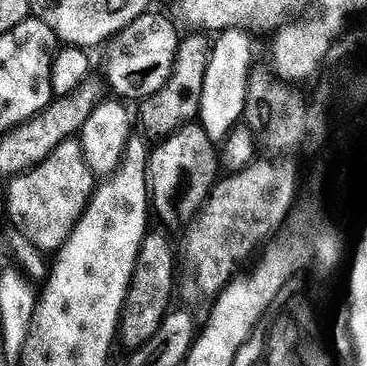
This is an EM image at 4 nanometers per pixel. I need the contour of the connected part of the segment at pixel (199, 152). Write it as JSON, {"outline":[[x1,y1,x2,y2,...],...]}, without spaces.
{"outline":[[194,121,183,124,178,130,165,136,160,142,162,143,151,148,146,169,146,187,151,206,160,205,160,199,168,199,168,189,172,189,176,185,178,177,188,178,188,191,190,189,191,195,198,199,197,201,207,198,209,193,212,192,212,186,219,180,220,174,218,174,218,157,213,152,216,151,215,144,210,141,203,127]]}

